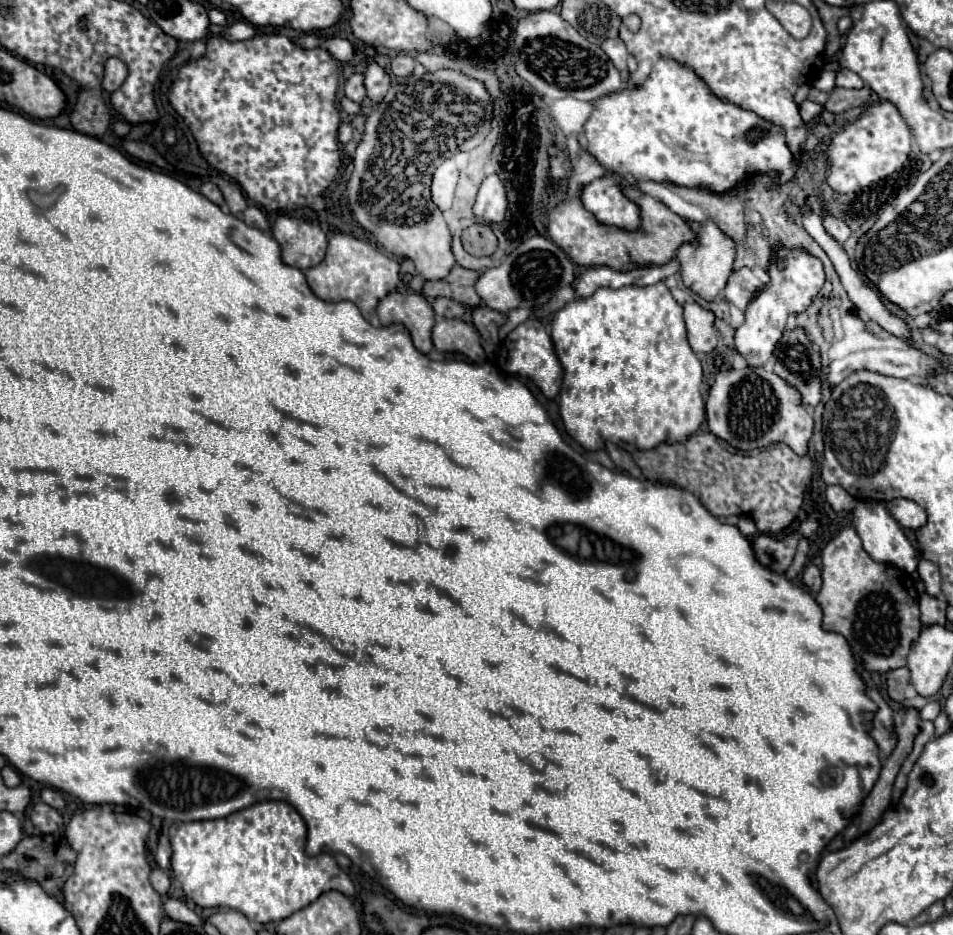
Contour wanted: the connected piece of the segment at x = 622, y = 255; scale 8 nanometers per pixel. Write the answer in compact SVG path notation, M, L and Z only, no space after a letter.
M638 189L624 191L632 201L640 205L642 215L642 229L636 233L622 231L618 227L600 225L590 211L584 209L580 203L580 195L576 193L572 199L562 201L550 215L548 215L548 233L556 245L560 245L566 255L580 267L600 267L606 265L618 271L630 271L638 265L666 265L674 259L674 253L680 245L696 241L696 233L690 225L676 213L672 213L664 203L652 199Z

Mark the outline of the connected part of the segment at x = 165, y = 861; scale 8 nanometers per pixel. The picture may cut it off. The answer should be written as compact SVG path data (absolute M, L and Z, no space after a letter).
M166 833L160 835L158 839L158 847L154 851L154 861L162 871L170 871L170 857L172 857L172 849L170 849L170 839Z

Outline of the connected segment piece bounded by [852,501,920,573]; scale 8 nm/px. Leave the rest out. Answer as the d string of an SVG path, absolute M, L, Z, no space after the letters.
M860 501L854 507L852 515L854 515L854 521L852 521L854 529L860 535L866 553L870 553L870 557L874 557L874 561L882 561L882 563L894 565L894 567L898 567L898 569L902 569L906 573L916 571L918 561L920 561L918 553L914 551L914 547L910 545L910 541L902 533L900 525L890 517L890 513L886 511L884 503L878 503L878 501Z

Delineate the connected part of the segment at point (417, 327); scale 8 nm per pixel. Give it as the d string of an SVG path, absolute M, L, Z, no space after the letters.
M414 291L390 293L378 303L378 317L384 327L392 323L402 323L412 337L414 347L428 355L432 351L432 327L434 327L434 309L432 305Z

